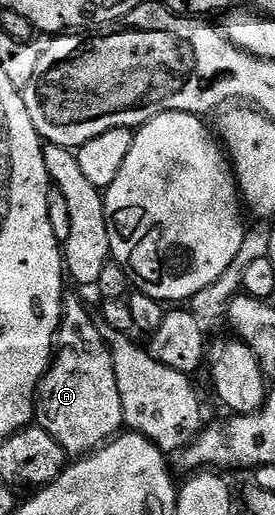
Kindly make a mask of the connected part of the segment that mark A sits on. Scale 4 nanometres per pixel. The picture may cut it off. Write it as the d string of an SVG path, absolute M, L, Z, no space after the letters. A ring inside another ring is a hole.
M72 296L65 297L58 349L40 380L36 418L69 456L87 456L113 441L125 429L122 396L118 396L106 334L104 338L91 312Z

